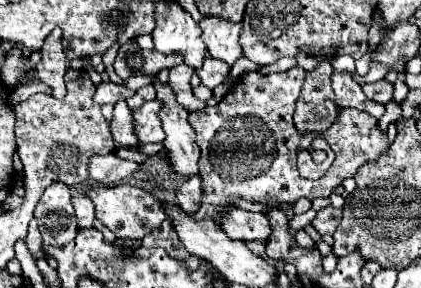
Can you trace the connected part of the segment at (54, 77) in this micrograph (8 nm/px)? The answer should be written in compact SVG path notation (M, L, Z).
M50 35L42 47L42 61L34 69L34 79L52 87L52 97L62 99L66 95L64 73L68 71L68 59L62 49L62 41Z

